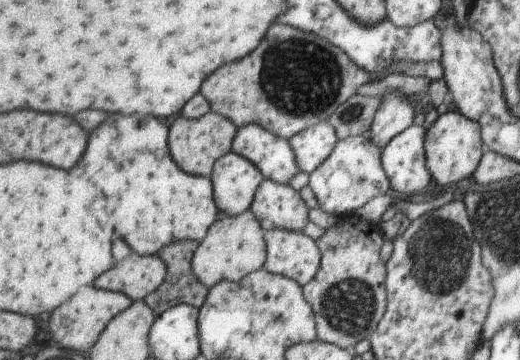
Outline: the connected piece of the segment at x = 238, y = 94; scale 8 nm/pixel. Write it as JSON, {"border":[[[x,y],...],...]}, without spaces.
{"border":[[[275,21],[269,29],[269,37],[265,37],[253,53],[211,73],[209,81],[201,85],[201,95],[207,99],[209,111],[229,118],[237,128],[255,124],[277,137],[290,138],[305,128],[327,121],[341,103],[355,94],[357,87],[371,79],[381,79],[387,73],[427,77],[431,81],[443,77],[439,62],[402,61],[384,71],[368,72],[325,38]]]}

